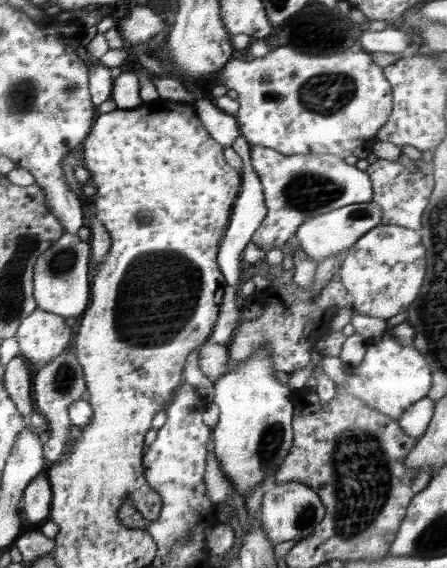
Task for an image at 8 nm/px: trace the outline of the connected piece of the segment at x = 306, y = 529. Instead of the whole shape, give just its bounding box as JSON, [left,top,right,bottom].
[261,481,324,546]

